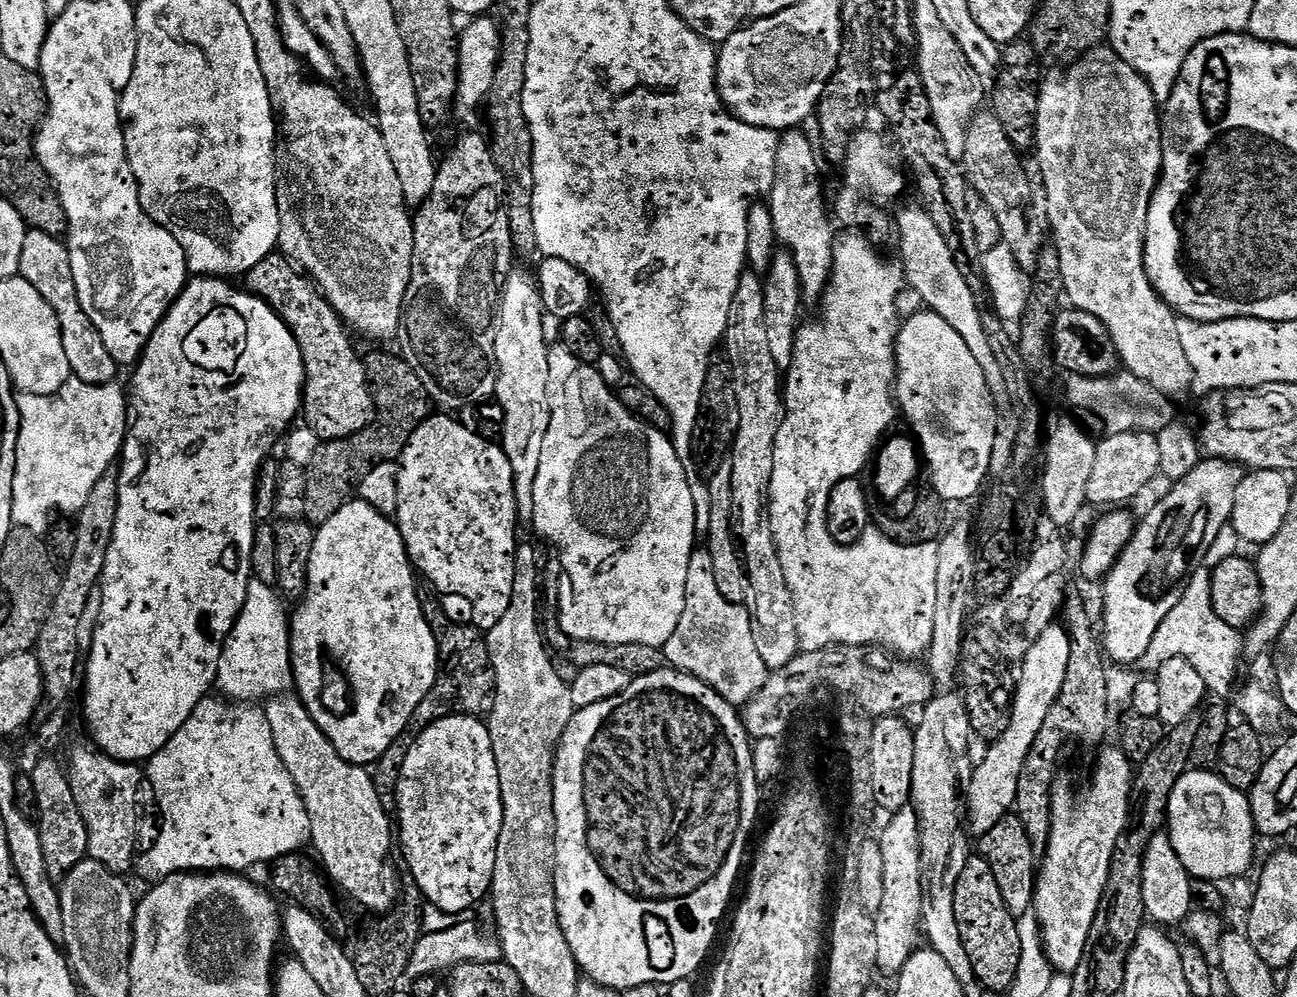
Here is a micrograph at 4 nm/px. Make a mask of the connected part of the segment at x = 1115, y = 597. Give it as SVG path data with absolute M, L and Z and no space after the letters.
M1204 458L1201 459L1199 466L1190 472L1188 477L1182 477L1181 480L1175 481L1171 485L1173 487L1165 494L1160 500L1160 505L1145 518L1144 522L1139 523L1139 526L1135 529L1135 534L1132 537L1124 551L1120 555L1110 574L1103 581L1104 586L1104 628L1108 633L1103 634L1102 644L1106 649L1107 655L1112 655L1114 659L1120 664L1128 664L1128 666L1134 666L1146 650L1149 649L1150 644L1154 640L1154 636L1158 633L1158 628L1162 626L1162 622L1166 619L1167 615L1179 604L1179 600L1182 599L1184 589L1187 587L1189 577L1193 573L1193 569L1196 568L1198 561L1203 557L1204 553L1207 552L1208 547L1214 543L1220 537L1220 532L1232 519L1232 511L1236 505L1236 499L1240 493L1240 484L1243 482L1246 475L1245 469L1240 464L1230 460L1217 460L1215 458Z

